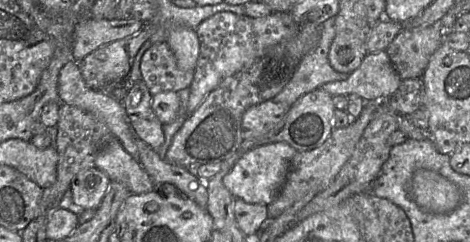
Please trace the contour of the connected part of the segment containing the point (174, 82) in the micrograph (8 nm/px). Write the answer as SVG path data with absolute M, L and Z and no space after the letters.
M166 41L154 43L140 61L141 80L152 95L163 91L178 92L191 85L194 72L179 69Z

